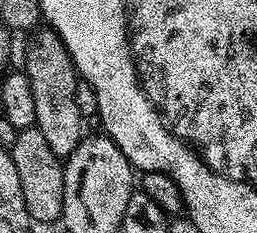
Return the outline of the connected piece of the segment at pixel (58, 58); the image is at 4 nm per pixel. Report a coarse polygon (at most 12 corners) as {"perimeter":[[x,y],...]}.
{"perimeter":[[38,28],[23,72],[35,128],[64,159],[79,147],[79,80],[67,47]]}

